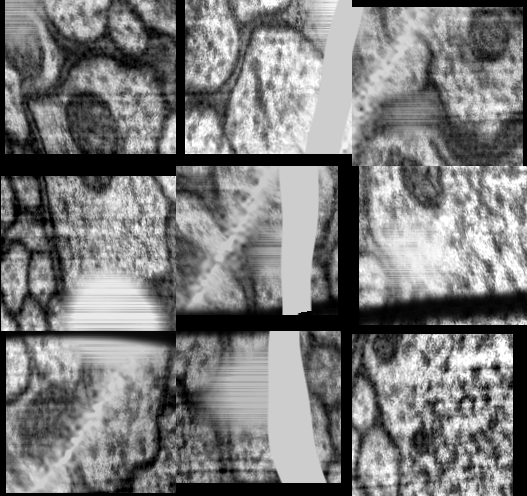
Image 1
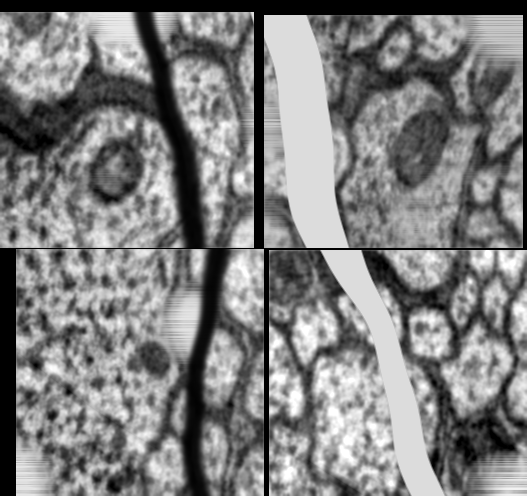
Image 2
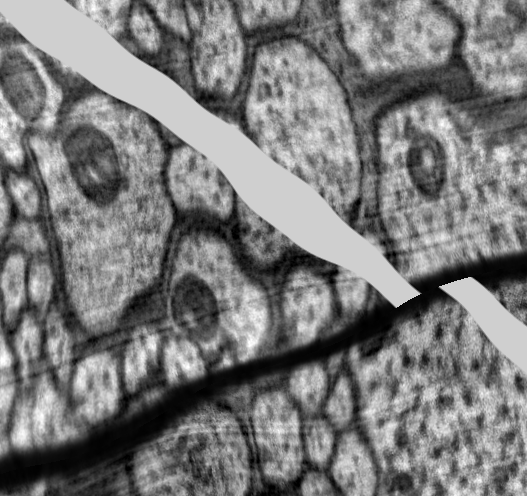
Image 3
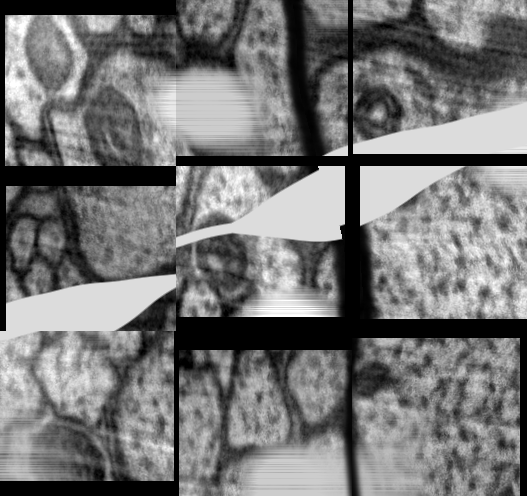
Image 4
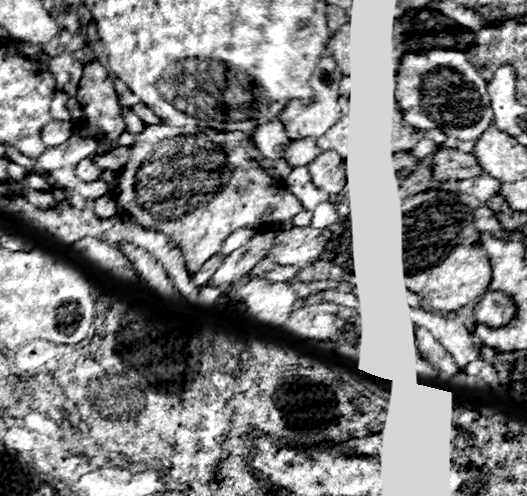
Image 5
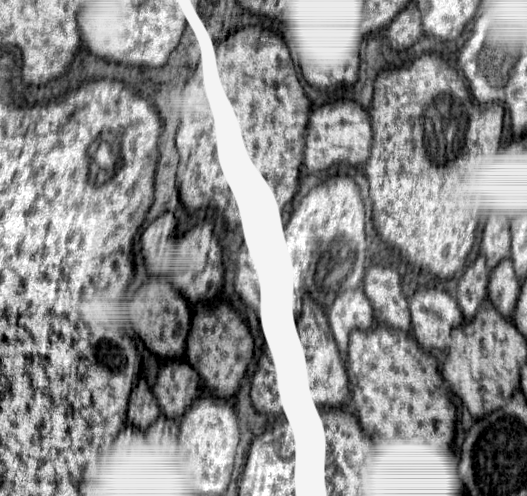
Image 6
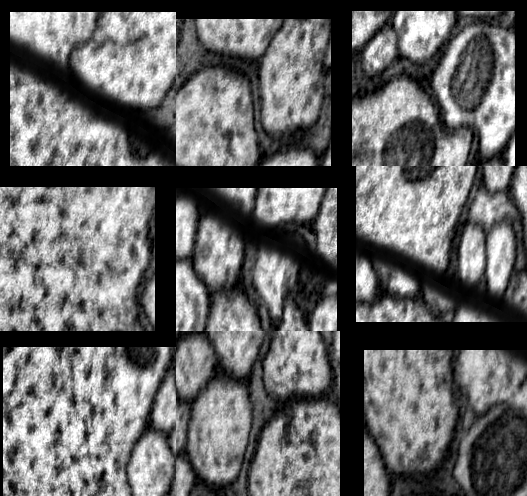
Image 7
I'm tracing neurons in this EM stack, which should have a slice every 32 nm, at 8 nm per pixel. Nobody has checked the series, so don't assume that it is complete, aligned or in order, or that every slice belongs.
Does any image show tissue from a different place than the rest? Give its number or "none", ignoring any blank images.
5

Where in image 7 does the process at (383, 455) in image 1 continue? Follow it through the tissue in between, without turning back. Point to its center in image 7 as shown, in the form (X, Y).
(152, 468)

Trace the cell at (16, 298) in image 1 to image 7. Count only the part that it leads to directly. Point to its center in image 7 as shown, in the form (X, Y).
(502, 248)

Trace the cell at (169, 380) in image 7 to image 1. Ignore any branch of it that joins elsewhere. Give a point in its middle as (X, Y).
(361, 409)

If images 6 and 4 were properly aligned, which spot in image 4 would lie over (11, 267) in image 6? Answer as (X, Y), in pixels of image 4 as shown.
(495, 275)

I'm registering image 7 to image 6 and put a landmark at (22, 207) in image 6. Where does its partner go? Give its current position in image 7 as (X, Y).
(34, 196)

